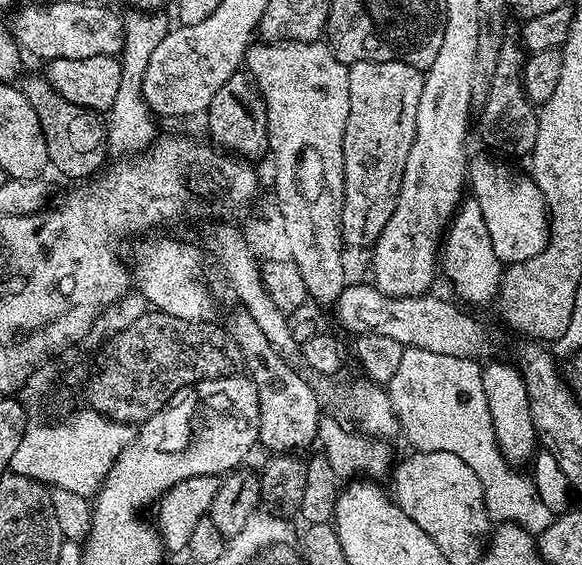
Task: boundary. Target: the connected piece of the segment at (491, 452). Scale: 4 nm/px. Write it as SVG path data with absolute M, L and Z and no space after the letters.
M404 348L397 375L388 381L385 388L393 403L393 411L399 419L402 436L407 436L410 447L416 453L425 451L449 451L457 459L469 463L473 475L481 479L485 495L485 507L496 522L521 525L526 533L538 535L551 526L553 514L545 507L537 487L526 472L507 464L493 435L493 419L489 419L489 403L485 403L485 387L481 387L483 374L480 362L470 357L457 355L437 355L437 351Z

